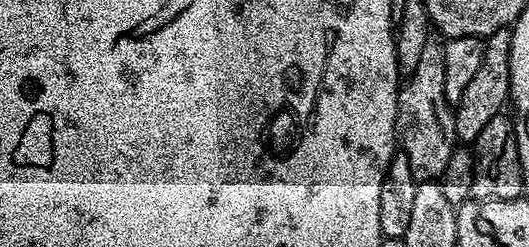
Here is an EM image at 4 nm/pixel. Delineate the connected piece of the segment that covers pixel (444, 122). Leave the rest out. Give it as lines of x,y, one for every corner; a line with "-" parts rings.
437,42
427,43
420,61
398,89
396,109
396,143
401,154
408,157
412,173
419,181
434,181
444,173
448,157
456,149
454,138
454,107
444,97
444,57

